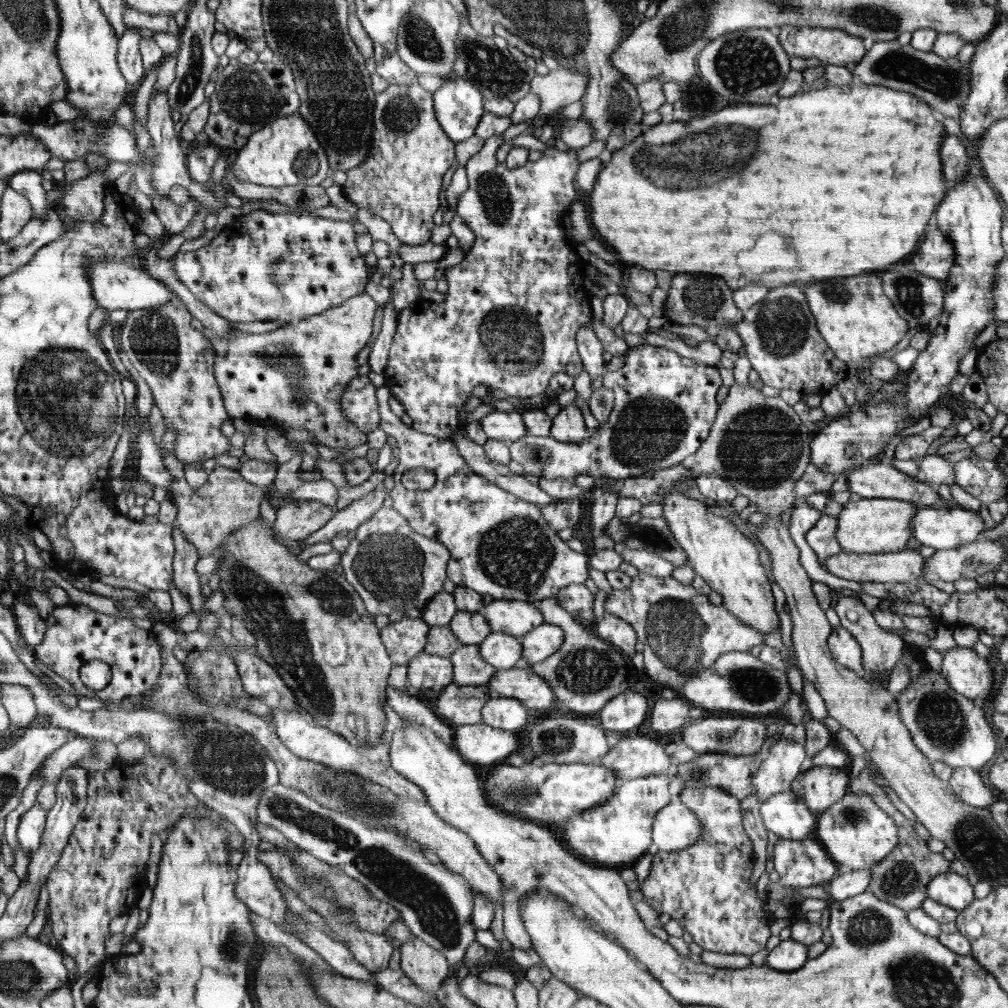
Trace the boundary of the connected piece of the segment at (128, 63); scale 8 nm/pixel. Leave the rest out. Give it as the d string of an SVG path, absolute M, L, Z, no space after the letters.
M127 28L127 32L119 38L118 64L123 76L127 77L127 84L138 87L146 77L146 71L141 60L139 50L143 40L138 28Z

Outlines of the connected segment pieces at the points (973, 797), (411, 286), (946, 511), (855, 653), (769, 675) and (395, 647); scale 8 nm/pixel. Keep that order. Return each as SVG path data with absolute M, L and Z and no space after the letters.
M960 767L954 769L948 783L958 798L966 804L989 808L996 802L992 789L982 782L980 773L974 768Z
M411 266L404 267L403 277L393 281L391 288L391 302L394 303L394 310L398 314L408 305L414 306L417 298L421 297L434 303L442 303L446 295L437 290L429 291L420 285L415 277Z
M943 503L931 508L919 508L912 518L909 532L910 542L917 547L926 546L939 550L956 549L964 544L971 544L984 534L984 520L978 513L972 513L967 509L961 509L954 504Z
M844 628L833 630L827 639L827 646L837 663L857 673L862 671L863 656L860 644Z
M728 652L720 655L715 663L703 674L698 674L688 682L682 683L680 688L672 692L684 700L688 700L692 707L703 708L704 710L738 710L738 712L767 713L778 709L783 710L784 703L788 703L792 690L788 682L788 676L776 666L762 662L758 656L748 652Z
M403 616L382 628L382 642L397 666L407 665L422 654L427 645L431 626L427 621Z

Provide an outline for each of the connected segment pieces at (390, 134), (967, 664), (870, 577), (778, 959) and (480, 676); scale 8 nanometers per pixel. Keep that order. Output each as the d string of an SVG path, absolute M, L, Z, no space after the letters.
M417 82L412 85L390 85L376 94L375 136L367 159L359 167L348 170L344 194L359 209L370 210L384 219L402 244L421 245L430 241L434 214L440 208L442 178L454 162L454 141L444 132L435 116L434 94L425 91Z
M957 647L943 654L940 673L950 688L968 699L982 702L992 690L991 666L971 648Z
M915 547L889 554L839 554L820 560L821 566L833 576L858 583L913 583L921 579L924 558Z
M792 938L780 941L766 956L766 964L778 972L799 971L808 960L808 946Z
M463 645L450 656L454 665L454 682L457 685L480 686L491 682L496 668L488 664L478 645Z

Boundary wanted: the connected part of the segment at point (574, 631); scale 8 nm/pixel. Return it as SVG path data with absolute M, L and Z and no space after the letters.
M556 597L544 599L536 603L542 610L543 616L550 624L559 625L566 634L566 642L554 655L538 664L530 664L528 667L535 673L539 673L551 685L556 694L559 707L574 712L594 712L596 716L604 706L616 696L623 694L628 688L626 684L626 658L614 645L597 638L594 634L586 632L580 622L561 604Z

